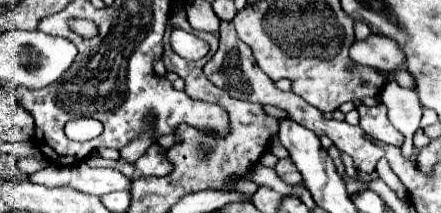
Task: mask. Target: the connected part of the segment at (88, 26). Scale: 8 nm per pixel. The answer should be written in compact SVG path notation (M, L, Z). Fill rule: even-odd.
M72 19L70 29L76 31L78 35L82 35L82 37L94 37L98 33L96 25L92 21L84 21L84 19Z

